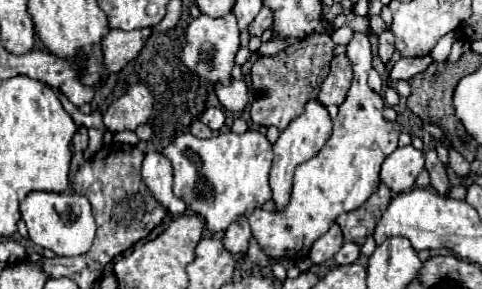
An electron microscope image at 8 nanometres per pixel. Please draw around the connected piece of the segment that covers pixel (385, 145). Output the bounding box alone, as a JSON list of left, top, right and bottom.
[248,34,400,260]

